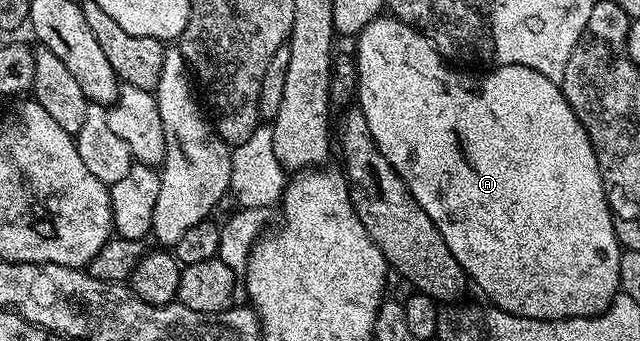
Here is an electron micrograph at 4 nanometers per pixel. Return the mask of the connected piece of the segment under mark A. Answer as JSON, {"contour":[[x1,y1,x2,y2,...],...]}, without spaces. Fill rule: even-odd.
{"contour":[[381,16,375,18,366,29,361,30,356,42,356,55,354,61,356,63,356,89,354,91,355,101,358,108,362,112,362,116,368,125,370,136,374,140,374,144,382,152,382,156,386,156,386,160,394,168,394,172,398,172,398,176,406,184,406,188,414,196,414,200,418,200,418,204,426,212,426,216,430,216,430,220,434,220,434,224,438,228,438,232,442,236,442,240,446,244,446,248,450,248,450,252,454,256,454,260,458,260,458,264,463,268,464,273,468,275,471,285,477,286,486,297,492,301,491,305,498,310,505,310,519,318,537,318,543,322,557,322,560,318,594,318,597,314,603,314,609,306,612,305,620,290,620,277,618,276,618,264,620,263,620,255,622,247,616,238,616,229,612,223,612,210,608,207,608,201,604,195,604,185,602,184,602,176,598,168,598,160,594,156,594,148,588,139,588,133,584,131,584,125,578,120,578,116,574,116,574,112,570,108,570,104,566,100,563,90,557,83,550,81,546,76,542,76,534,68,526,68,525,66,501,66,495,67,493,74,488,74,484,79,471,78,468,74,459,74,456,70,451,70,449,63,441,58,440,53,430,45,428,39,423,38,417,30,412,26,408,26,405,22,391,16]]}

